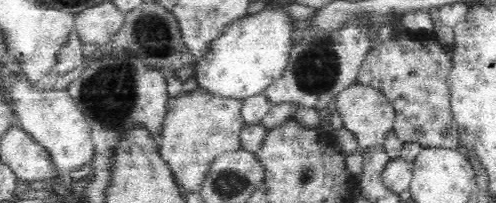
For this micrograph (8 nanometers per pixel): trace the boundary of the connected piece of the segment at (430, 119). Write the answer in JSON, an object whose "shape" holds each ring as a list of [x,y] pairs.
{"shape":[[[393,35],[392,40],[375,44],[360,63],[357,82],[382,89],[395,110],[393,130],[403,142],[418,142],[423,147],[459,148],[459,126],[452,112],[451,90],[447,78],[451,57],[436,38],[413,40],[408,35]]]}

